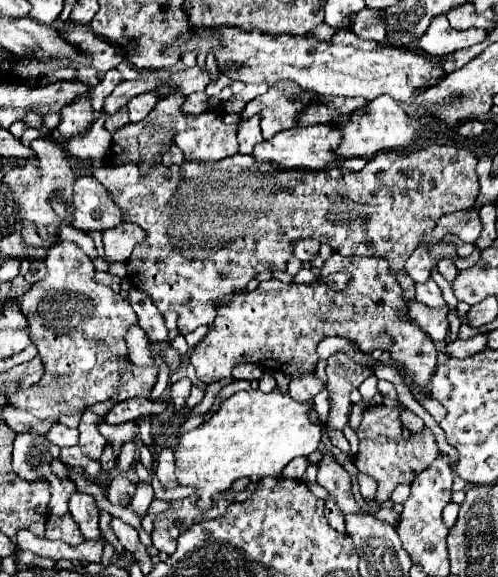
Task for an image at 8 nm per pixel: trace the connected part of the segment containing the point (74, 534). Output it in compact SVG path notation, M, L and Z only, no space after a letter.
M67 512L65 516L57 518L57 516L51 516L51 520L47 522L47 528L45 528L45 538L49 540L61 540L69 546L77 546L81 544L85 538L81 536L79 528L77 528L77 522L73 520L73 516Z

